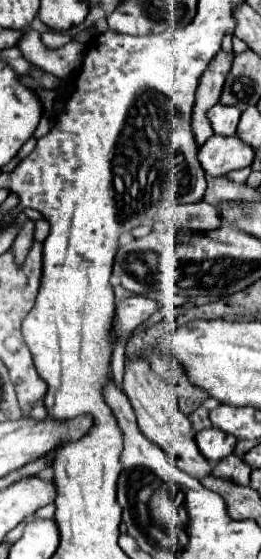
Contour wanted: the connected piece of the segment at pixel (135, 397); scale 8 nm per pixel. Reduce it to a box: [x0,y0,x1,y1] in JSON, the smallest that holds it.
[123,359,211,479]

